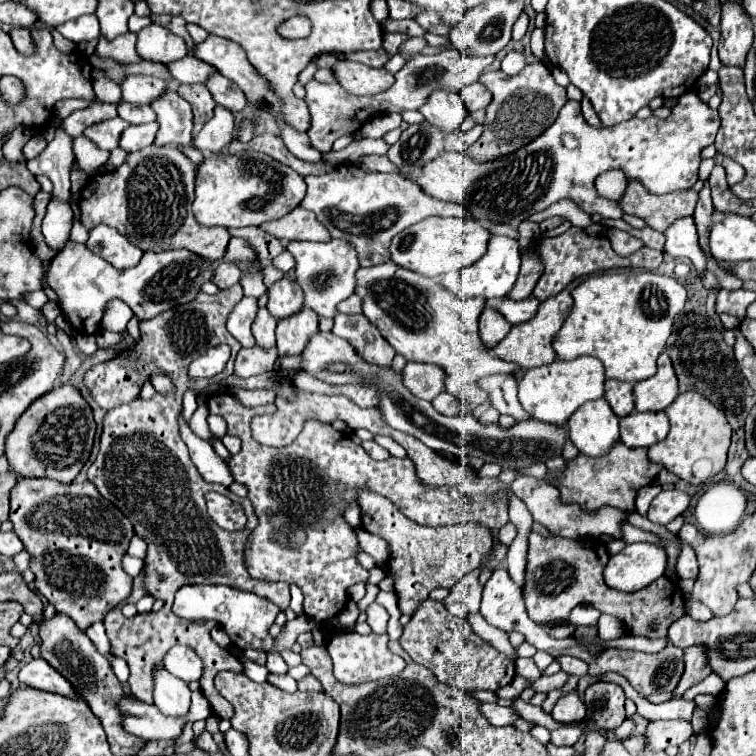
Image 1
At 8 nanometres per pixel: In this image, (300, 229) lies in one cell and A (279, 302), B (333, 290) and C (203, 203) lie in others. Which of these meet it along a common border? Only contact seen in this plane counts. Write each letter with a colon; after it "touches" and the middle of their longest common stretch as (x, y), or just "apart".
A: apart
B: touches (308, 240)
C: touches (279, 217)

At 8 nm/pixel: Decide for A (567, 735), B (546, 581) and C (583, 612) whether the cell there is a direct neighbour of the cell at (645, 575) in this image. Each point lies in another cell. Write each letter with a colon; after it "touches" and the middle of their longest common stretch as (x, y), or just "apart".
A: apart
B: touches (620, 589)
C: apart

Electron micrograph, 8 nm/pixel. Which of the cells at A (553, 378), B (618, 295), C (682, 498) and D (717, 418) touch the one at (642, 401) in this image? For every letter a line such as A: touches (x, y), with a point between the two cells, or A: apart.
A: apart
B: touches (655, 372)
C: apart
D: touches (671, 402)

